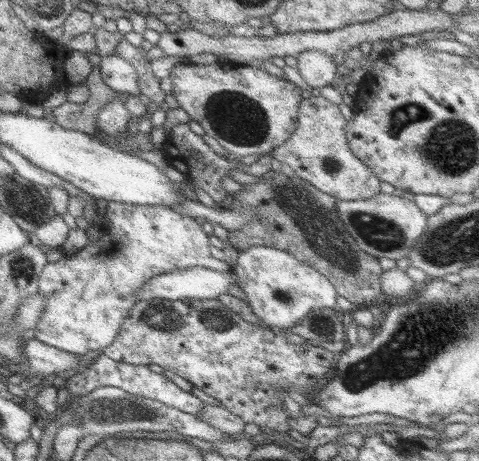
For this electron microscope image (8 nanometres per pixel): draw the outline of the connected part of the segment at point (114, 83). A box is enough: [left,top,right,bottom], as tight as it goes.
[97,55,139,96]

